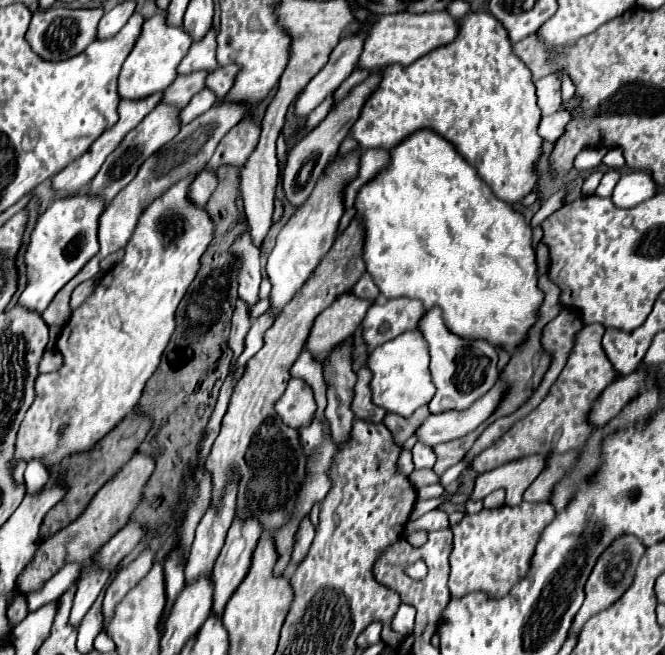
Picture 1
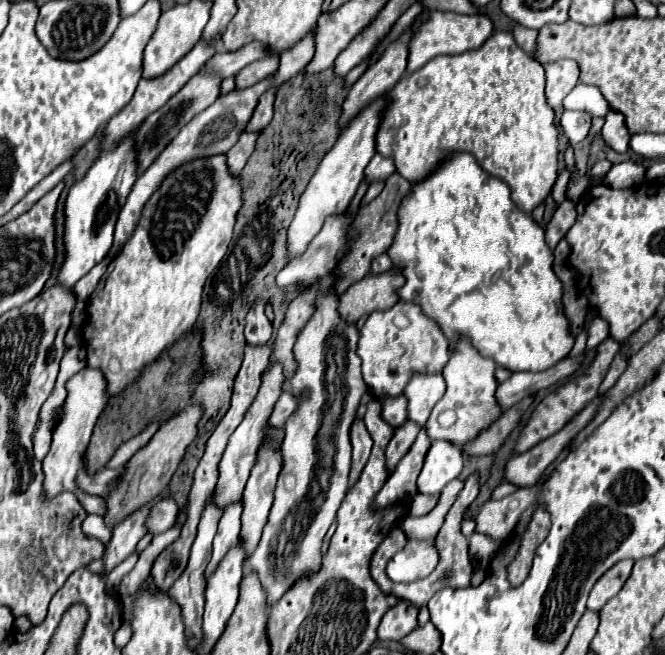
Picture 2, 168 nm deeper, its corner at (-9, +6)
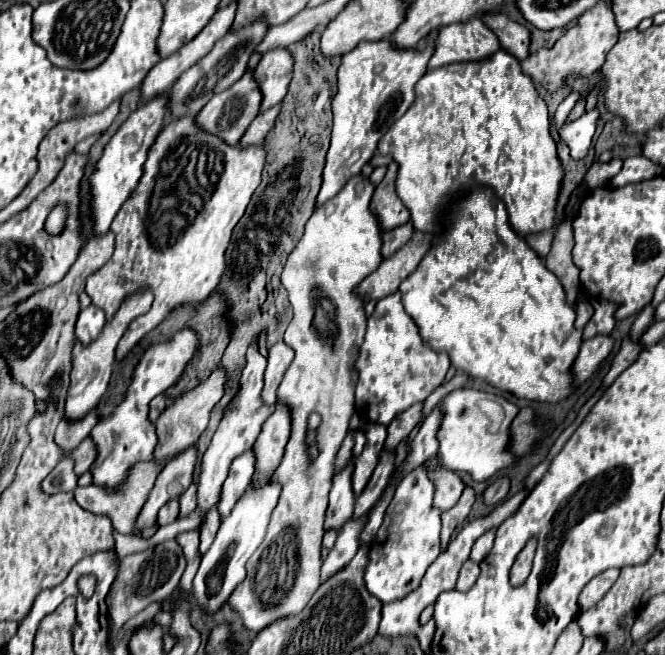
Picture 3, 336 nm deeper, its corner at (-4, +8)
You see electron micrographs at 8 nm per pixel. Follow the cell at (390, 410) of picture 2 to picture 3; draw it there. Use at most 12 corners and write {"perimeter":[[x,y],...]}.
{"perimeter":[[423,404],[401,412],[387,428],[385,450],[395,452],[419,422]]}

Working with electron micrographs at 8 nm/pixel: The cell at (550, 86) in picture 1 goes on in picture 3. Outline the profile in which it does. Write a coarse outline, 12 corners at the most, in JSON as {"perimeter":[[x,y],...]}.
{"perimeter":[[611,4],[585,12],[553,48],[521,64],[549,92],[605,62],[619,30]]}

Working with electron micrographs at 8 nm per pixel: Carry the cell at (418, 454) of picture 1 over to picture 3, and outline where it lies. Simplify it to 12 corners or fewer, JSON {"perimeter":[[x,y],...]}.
{"perimeter":[[425,468],[395,490],[369,548],[381,604],[413,592],[441,554]]}

